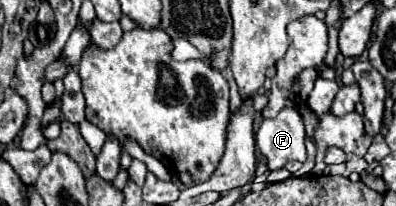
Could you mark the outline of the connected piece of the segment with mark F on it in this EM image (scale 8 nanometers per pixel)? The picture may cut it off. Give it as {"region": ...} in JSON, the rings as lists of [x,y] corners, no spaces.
{"region":[[[284,107],[274,119],[264,119],[258,133],[256,145],[262,155],[268,157],[268,169],[282,169],[286,161],[306,163],[306,131],[302,117],[296,109]]]}

